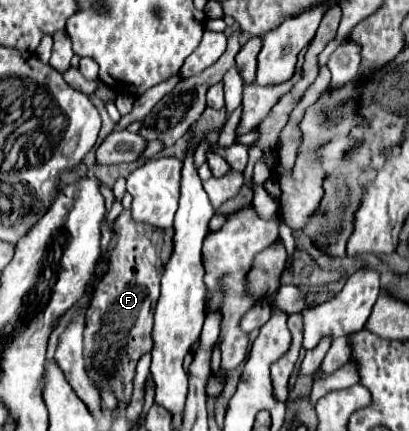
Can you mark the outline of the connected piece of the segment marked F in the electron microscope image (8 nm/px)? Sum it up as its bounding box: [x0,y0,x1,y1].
[84,211,172,411]

